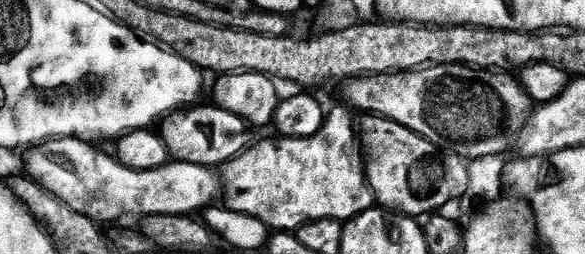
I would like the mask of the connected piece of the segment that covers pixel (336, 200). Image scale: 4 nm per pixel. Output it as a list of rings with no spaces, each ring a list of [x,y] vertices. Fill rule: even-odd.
[[[280,138],[278,142],[259,143],[222,164],[223,195],[230,210],[256,218],[272,232],[291,233],[298,232],[299,227],[311,219],[346,221],[359,214],[356,210],[358,198],[348,180],[335,179],[331,167],[327,167],[323,139]]]

